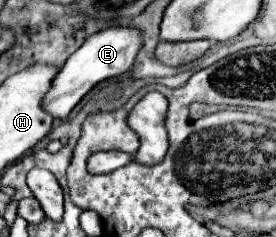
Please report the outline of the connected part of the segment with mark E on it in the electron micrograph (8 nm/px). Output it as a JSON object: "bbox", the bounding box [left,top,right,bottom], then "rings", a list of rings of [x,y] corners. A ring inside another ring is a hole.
{"bbox":[42,28,142,118],"rings":[[[106,28],[102,32],[92,34],[58,70],[54,80],[50,82],[50,90],[46,98],[42,98],[42,108],[52,114],[52,118],[68,118],[72,108],[82,100],[82,96],[96,86],[98,82],[124,74],[132,68],[134,58],[142,46],[142,34],[134,28]]]}

